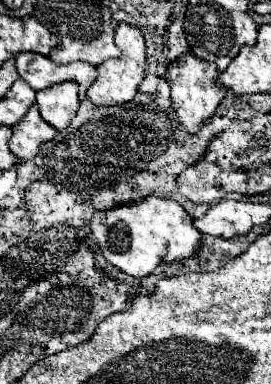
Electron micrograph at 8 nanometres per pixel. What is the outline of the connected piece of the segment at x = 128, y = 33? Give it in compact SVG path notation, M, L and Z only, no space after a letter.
M118 23L114 43L122 51L122 55L118 59L108 59L96 67L98 77L88 87L88 93L86 93L94 105L118 105L118 103L130 101L134 99L134 93L138 91L138 85L142 81L142 71L146 63L146 45L144 45L142 31L130 23Z

